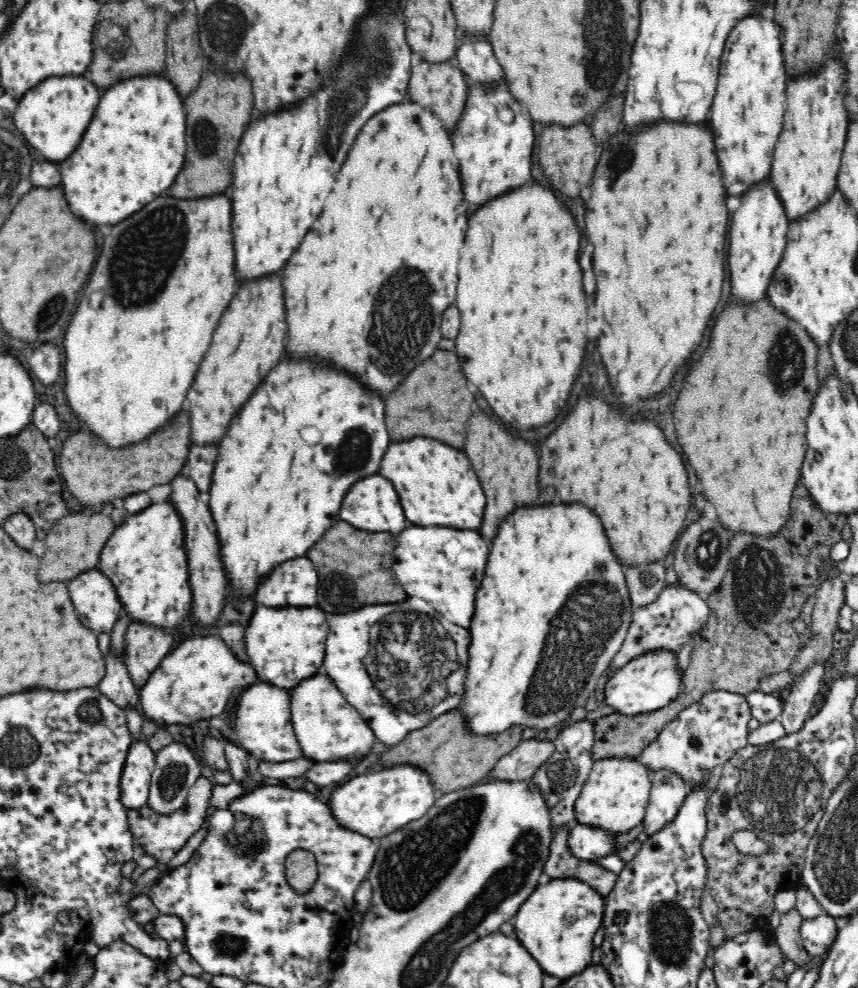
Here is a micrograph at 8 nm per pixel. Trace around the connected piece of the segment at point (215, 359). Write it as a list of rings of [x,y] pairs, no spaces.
[[[268,276],[250,284],[240,286],[236,292],[238,298],[232,300],[228,306],[228,314],[222,318],[222,324],[216,328],[212,346],[200,363],[196,378],[191,388],[187,391],[186,406],[189,411],[189,426],[192,426],[190,440],[198,446],[218,444],[230,428],[232,418],[240,408],[248,402],[252,392],[260,386],[264,376],[280,362],[284,354],[284,334],[286,334],[286,318],[284,318],[284,288],[278,276]]]

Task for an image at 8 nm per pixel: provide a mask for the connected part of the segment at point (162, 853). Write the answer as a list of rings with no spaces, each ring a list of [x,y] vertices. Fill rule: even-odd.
[[[200,775],[190,787],[184,807],[169,816],[158,815],[147,804],[137,810],[127,809],[128,823],[133,835],[134,845],[144,847],[146,855],[156,857],[159,866],[164,866],[179,850],[186,846],[189,838],[194,836],[205,824],[211,808],[212,790],[214,790],[212,782]]]

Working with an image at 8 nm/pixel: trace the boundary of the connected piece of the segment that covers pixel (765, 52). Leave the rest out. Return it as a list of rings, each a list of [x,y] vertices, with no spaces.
[[[749,15],[736,23],[724,42],[720,76],[709,124],[716,140],[716,156],[727,194],[740,198],[772,170],[776,143],[787,109],[787,74],[781,49],[781,29],[772,19]]]

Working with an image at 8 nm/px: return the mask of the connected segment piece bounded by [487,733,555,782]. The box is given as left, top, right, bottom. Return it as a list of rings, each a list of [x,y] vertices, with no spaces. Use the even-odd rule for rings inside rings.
[[[542,734],[534,738],[524,739],[520,744],[503,756],[489,772],[487,779],[512,780],[531,779],[534,773],[544,764],[555,751],[554,740],[548,740]]]

